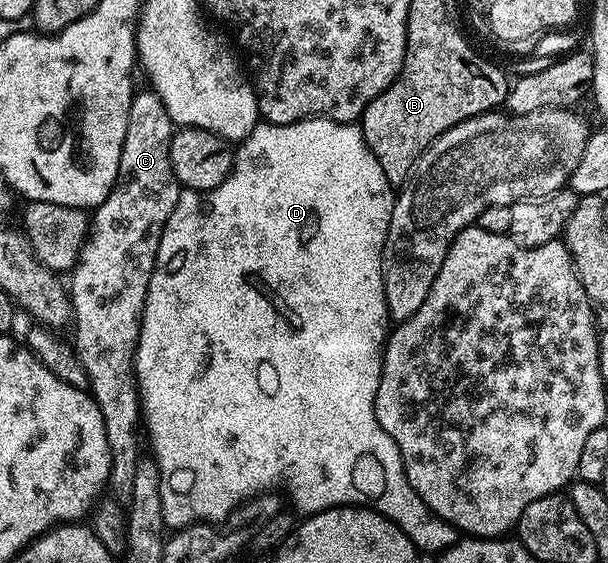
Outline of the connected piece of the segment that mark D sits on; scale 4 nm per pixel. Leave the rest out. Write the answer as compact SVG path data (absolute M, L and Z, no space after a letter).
M320 117L287 125L258 122L255 130L240 140L233 172L223 185L210 191L182 190L159 241L145 313L141 317L141 336L135 360L143 427L149 430L149 443L153 446L151 455L161 470L161 500L166 528L180 529L199 522L220 524L228 520L234 507L269 489L281 478L285 478L285 487L293 498L292 506L298 512L305 511L301 513L306 516L318 515L329 507L369 507L381 503L381 499L389 499L389 495L401 495L401 474L405 472L401 451L383 425L379 425L373 404L381 380L383 348L387 342L385 323L389 319L389 310L381 256L385 253L394 198L394 184L387 181L379 161L375 161L375 153L371 153L360 126Z

